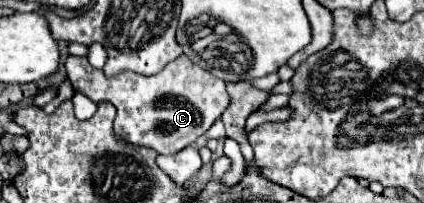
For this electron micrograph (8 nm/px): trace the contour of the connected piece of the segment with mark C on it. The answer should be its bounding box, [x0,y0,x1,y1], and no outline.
[66,54,230,154]

